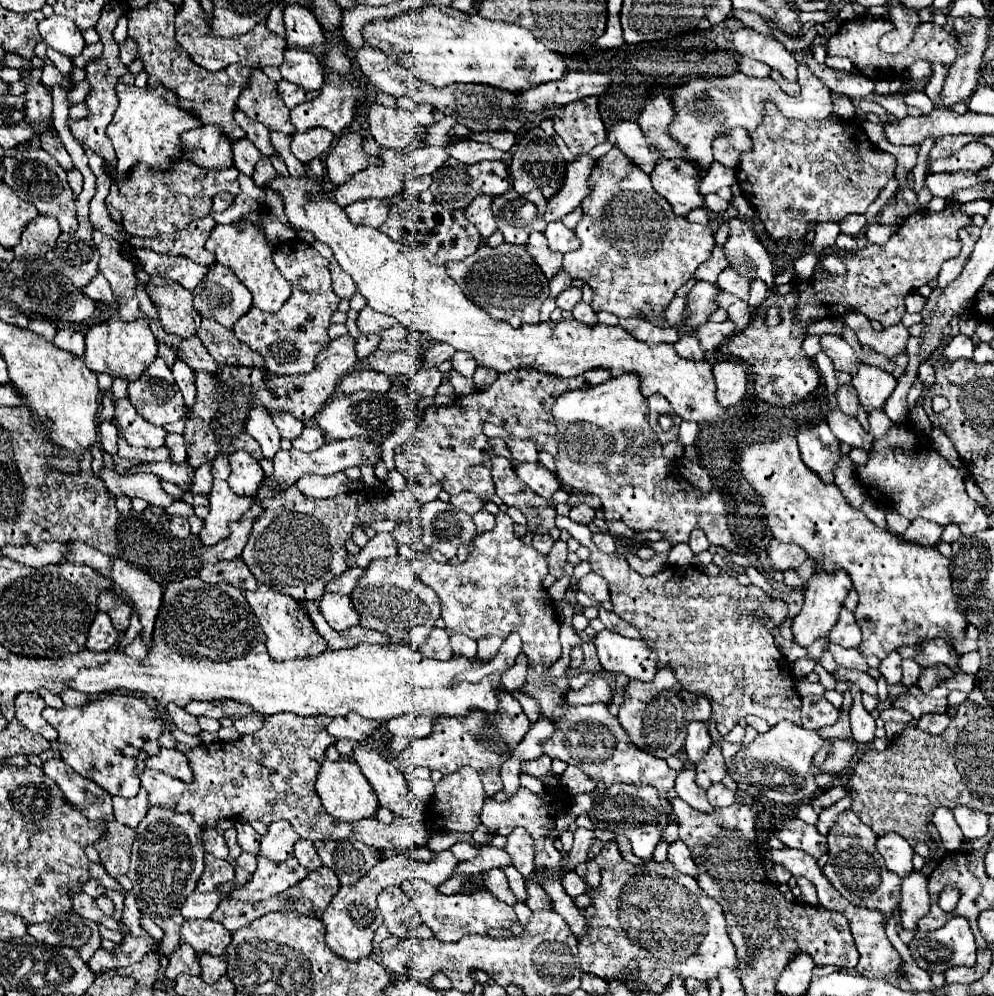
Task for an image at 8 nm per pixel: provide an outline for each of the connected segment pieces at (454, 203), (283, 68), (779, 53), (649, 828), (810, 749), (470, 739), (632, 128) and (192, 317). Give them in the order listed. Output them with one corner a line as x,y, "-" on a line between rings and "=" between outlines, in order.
448,159
440,169
432,173
432,185
430,185
434,201
440,203
444,209
466,209
476,195
488,193
496,197
504,195
508,189
510,189
510,177
502,161
480,161
476,165
464,165
456,159
=
288,47
284,53
284,63
280,65
280,73
286,81
296,83
302,89
308,89
308,91
322,89
324,69
320,61
304,49
=
740,27
734,33
734,49
746,57
762,61
772,69
778,69
788,81
796,81
796,59
794,53
788,51
782,43
772,37
758,33
752,27
=
612,785
596,795
592,809
588,811
588,817
592,819
596,829
608,829
616,835
626,835
632,843
632,851
642,861
652,859
654,849
658,841
662,839
662,833
668,825
668,815
664,813
664,807
660,803
660,797
656,789
650,785
646,787
634,787
634,785
=
780,721
764,735
758,735
746,749
738,751
736,757
728,763
728,773
738,783
756,785
768,799
778,803
798,805
812,801
820,787
816,785
816,775
810,771
810,767
822,745
824,739
818,735
818,731
808,731
790,721
=
504,691
500,695
500,709
494,713
494,717
480,711
472,711
466,717
438,717
432,735
426,737
424,743
412,743
408,751
408,763
420,763
428,769
438,769
444,775
450,775
456,769
470,765
480,773
486,795
492,797
502,789
498,767
510,757
510,753
522,741
528,729
530,721
522,713
520,703
508,691
=
622,121
614,125
608,133
608,139
616,143
624,151
624,155
628,155
632,163
636,163
648,175
652,173
656,161
660,159
660,151
648,145
648,139
644,137
640,125
634,121
=
150,275
146,291
158,311
158,317
162,319
162,327
168,333
178,333
182,337
196,333
202,317
192,305
192,291
158,275

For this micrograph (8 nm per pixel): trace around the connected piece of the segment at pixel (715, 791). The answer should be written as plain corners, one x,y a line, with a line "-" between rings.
716,783
716,785
708,787
706,795
708,795
708,801
714,807
728,807
728,805
732,805
736,801
736,795
724,783

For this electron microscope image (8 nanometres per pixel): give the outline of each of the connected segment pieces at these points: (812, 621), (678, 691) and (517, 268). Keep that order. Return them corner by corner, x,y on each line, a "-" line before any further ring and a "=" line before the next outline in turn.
822,567
820,573
814,575
814,579
806,585
806,595
804,595
804,605
802,611
794,617
792,621
792,633
794,633
794,643
798,643
800,647
810,647
814,641
822,639
824,635
830,633
830,629
836,625
838,615
840,615
840,607
844,605
844,599
848,595
852,587
852,581
842,573
832,573
828,575
=
670,667
658,669
652,681
636,681
632,679
624,693
624,703
618,709
620,725
628,731
630,741
652,753
654,757
666,759
668,755
674,755
682,749
686,739
686,727
692,721
708,721
710,719
710,703
708,699
696,697
686,693
680,683
676,681
=
482,243
480,249
464,261
450,261
446,273
456,281
464,295
490,317
506,321
512,327
540,321
540,305
548,299
548,279
532,257
528,257
524,245
502,243
498,247
488,247

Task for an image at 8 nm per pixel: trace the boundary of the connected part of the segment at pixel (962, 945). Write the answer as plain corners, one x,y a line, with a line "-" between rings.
952,917
944,927
936,929
936,931
928,931
928,933
918,931
908,947
910,947
912,957
918,963
918,967
924,969
926,973
944,973
946,969
956,967
956,965
970,967
976,963
974,935
972,935
972,929
964,917

